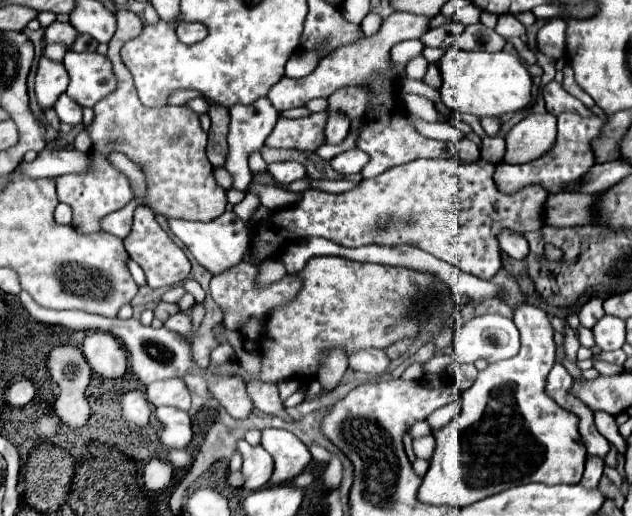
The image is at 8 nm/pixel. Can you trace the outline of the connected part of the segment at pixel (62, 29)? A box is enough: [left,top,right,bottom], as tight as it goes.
[45,22,75,42]

